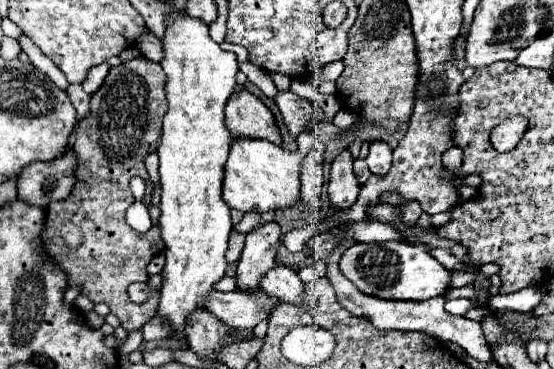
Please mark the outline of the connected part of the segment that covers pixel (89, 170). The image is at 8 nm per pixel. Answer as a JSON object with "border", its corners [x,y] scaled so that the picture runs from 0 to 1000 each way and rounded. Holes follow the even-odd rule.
{"border":[[[242,157],[235,168],[224,168],[217,179],[206,179],[199,201],[191,206],[181,244],[166,260],[166,298],[155,320],[144,325],[134,379],[134,412],[141,423],[141,455],[137,455],[137,504],[130,526],[119,542],[94,547],[83,575],[83,618],[76,629],[79,678],[90,688],[90,699],[108,715],[112,732],[123,737],[126,775],[144,775],[148,797],[155,797],[166,818],[188,818],[199,829],[199,840],[217,862],[217,878],[227,894],[256,889],[285,835],[285,786],[274,786],[267,813],[260,824],[242,824],[231,808],[231,770],[238,764],[267,764],[264,721],[282,688],[296,683],[289,618],[285,618],[285,585],[289,564],[274,558],[274,493],[260,455],[260,428],[285,401],[285,379],[292,369],[292,314],[300,309],[300,201],[292,195],[292,179],[282,168],[271,168],[267,157]],[[253,477],[264,493],[264,531],[256,537],[256,553],[267,564],[274,585],[274,618],[264,634],[253,634],[238,623],[227,602],[227,569],[235,553],[242,553],[242,531],[235,520],[235,482]]]}

